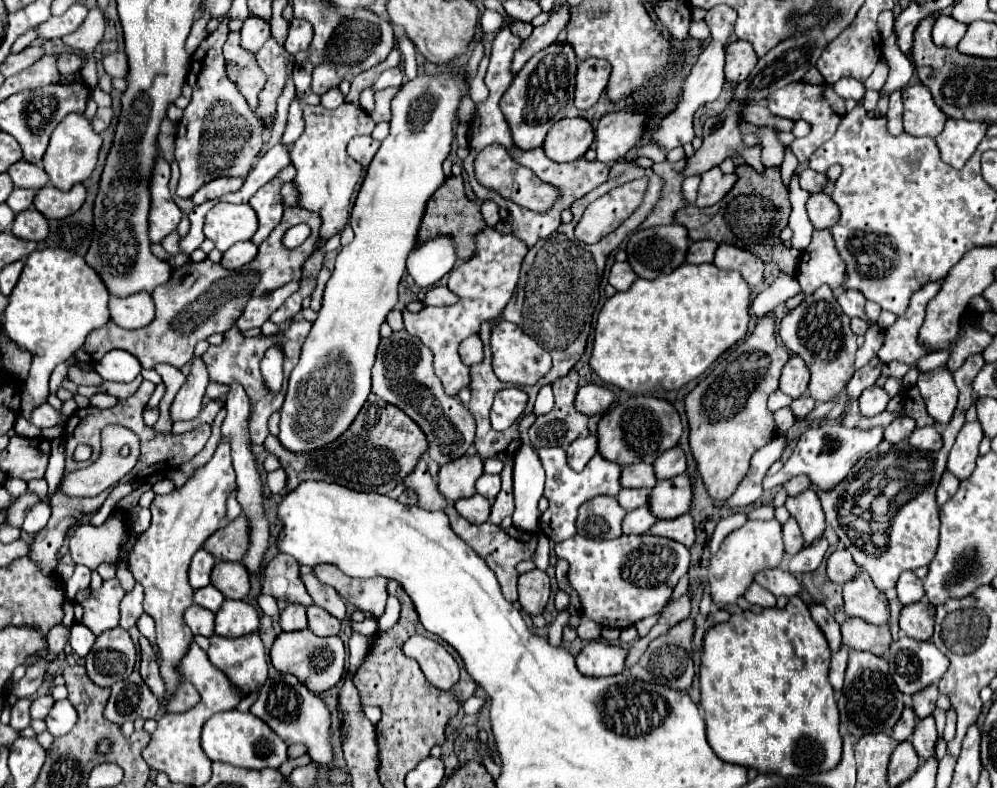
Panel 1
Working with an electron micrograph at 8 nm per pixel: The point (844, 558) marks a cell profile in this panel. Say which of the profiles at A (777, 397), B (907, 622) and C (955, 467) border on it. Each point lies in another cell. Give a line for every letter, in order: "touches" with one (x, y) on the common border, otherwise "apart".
A: apart
B: apart
C: apart

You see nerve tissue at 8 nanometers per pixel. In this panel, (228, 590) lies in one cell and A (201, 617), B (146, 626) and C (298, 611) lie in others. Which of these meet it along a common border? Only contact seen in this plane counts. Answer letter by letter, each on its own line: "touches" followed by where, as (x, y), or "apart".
A: apart
B: apart
C: apart

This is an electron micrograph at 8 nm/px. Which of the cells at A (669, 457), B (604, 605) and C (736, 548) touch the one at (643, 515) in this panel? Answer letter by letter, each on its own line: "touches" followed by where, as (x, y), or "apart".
A: apart
B: touches (635, 533)
C: apart

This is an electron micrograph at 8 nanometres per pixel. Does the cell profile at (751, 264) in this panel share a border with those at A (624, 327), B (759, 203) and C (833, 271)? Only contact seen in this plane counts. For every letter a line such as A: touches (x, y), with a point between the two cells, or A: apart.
A: touches (734, 271)
B: touches (745, 250)
C: apart

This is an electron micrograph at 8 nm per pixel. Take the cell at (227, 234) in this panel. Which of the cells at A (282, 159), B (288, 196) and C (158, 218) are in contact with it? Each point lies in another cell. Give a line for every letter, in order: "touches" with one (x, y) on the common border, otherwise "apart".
A: touches (233, 202)
B: apart
C: apart

